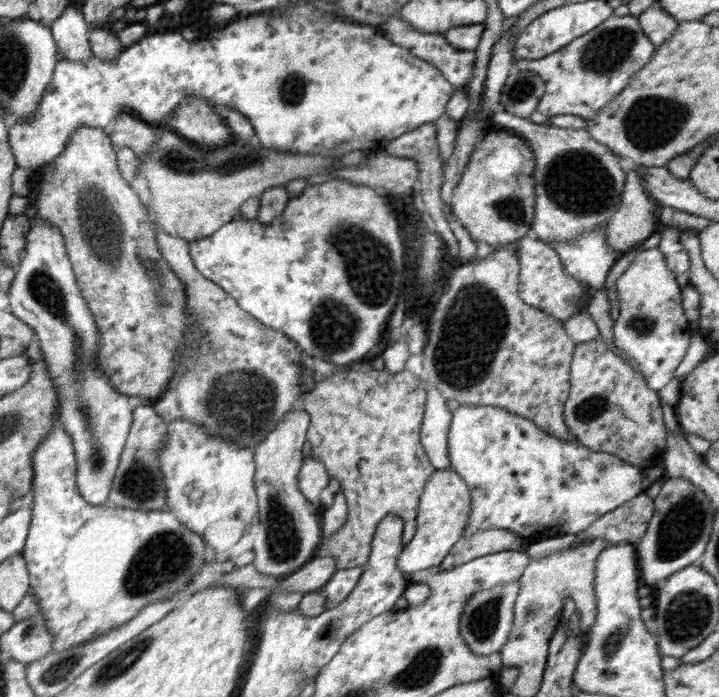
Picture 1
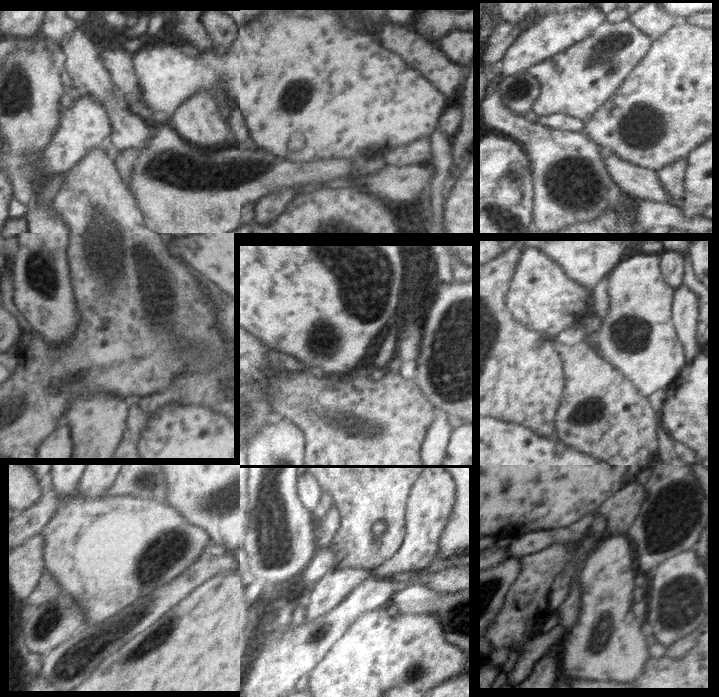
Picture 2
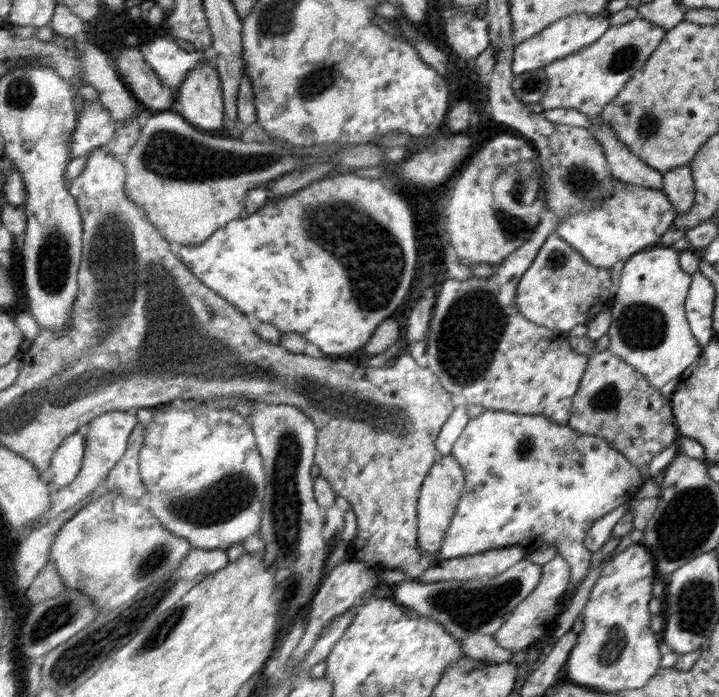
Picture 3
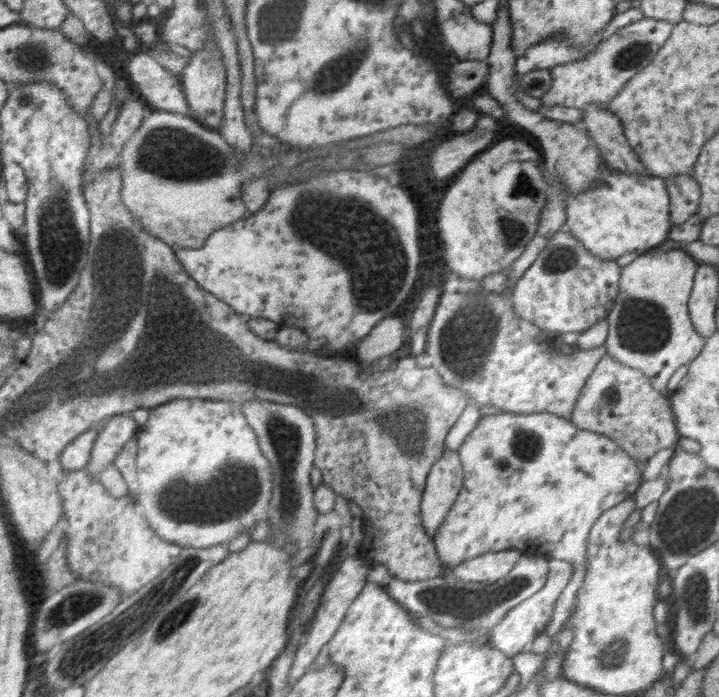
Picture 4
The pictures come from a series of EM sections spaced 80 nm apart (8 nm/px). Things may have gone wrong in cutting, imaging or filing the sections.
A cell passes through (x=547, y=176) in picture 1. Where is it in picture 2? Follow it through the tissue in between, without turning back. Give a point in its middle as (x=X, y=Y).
(x=572, y=185)

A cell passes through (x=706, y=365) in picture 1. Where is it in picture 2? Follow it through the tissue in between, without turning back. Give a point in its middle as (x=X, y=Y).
(x=687, y=418)

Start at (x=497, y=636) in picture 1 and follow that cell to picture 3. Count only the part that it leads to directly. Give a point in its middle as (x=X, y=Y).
(x=480, y=607)

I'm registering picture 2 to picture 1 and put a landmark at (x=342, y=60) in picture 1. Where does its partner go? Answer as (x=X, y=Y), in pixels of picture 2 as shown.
(x=335, y=70)

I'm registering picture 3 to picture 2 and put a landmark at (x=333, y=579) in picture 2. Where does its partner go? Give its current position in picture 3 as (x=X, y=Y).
(x=344, y=576)

